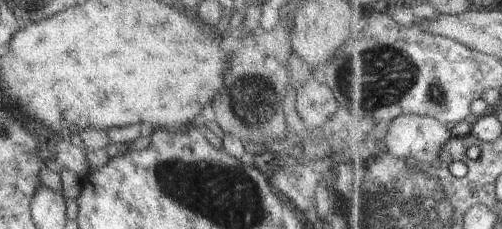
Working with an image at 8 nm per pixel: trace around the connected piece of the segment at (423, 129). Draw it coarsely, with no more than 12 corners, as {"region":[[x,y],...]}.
{"region":[[401,115],[379,142],[405,163],[435,163],[450,138],[436,118]]}

